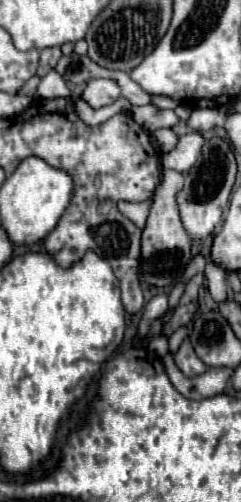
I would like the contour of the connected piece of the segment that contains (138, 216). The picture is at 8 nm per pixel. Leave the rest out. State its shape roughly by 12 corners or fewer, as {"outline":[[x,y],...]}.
{"outline":[[153,198],[139,204],[121,202],[119,208],[139,228],[145,226]]}

